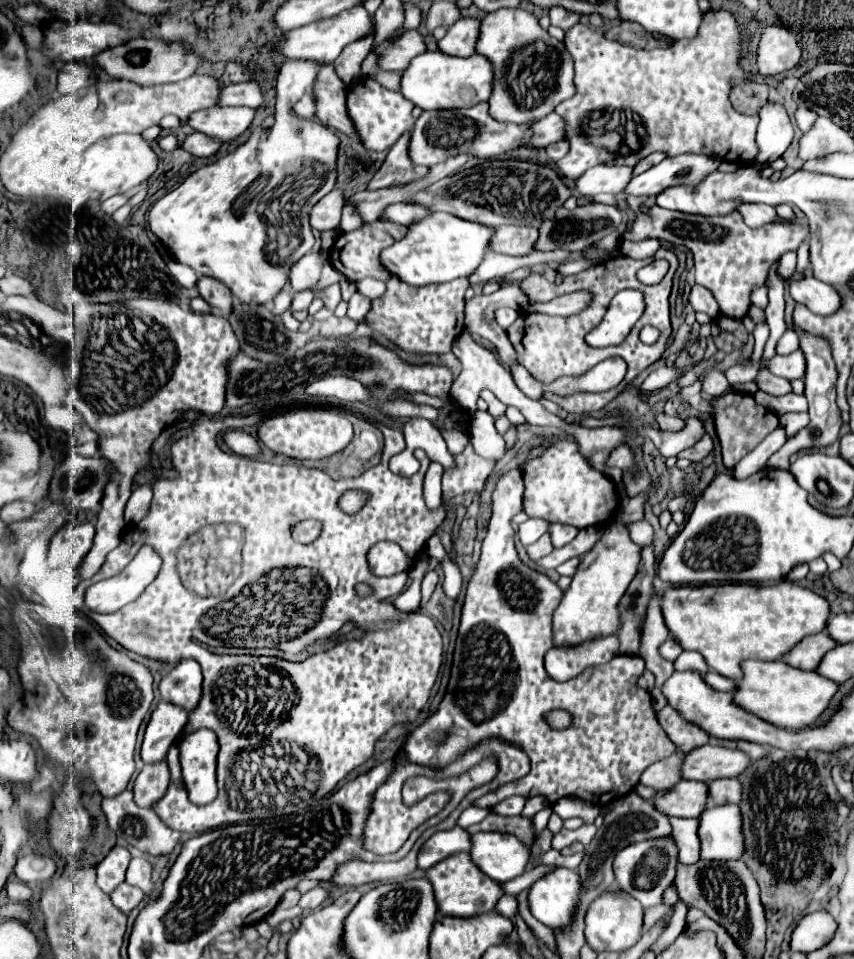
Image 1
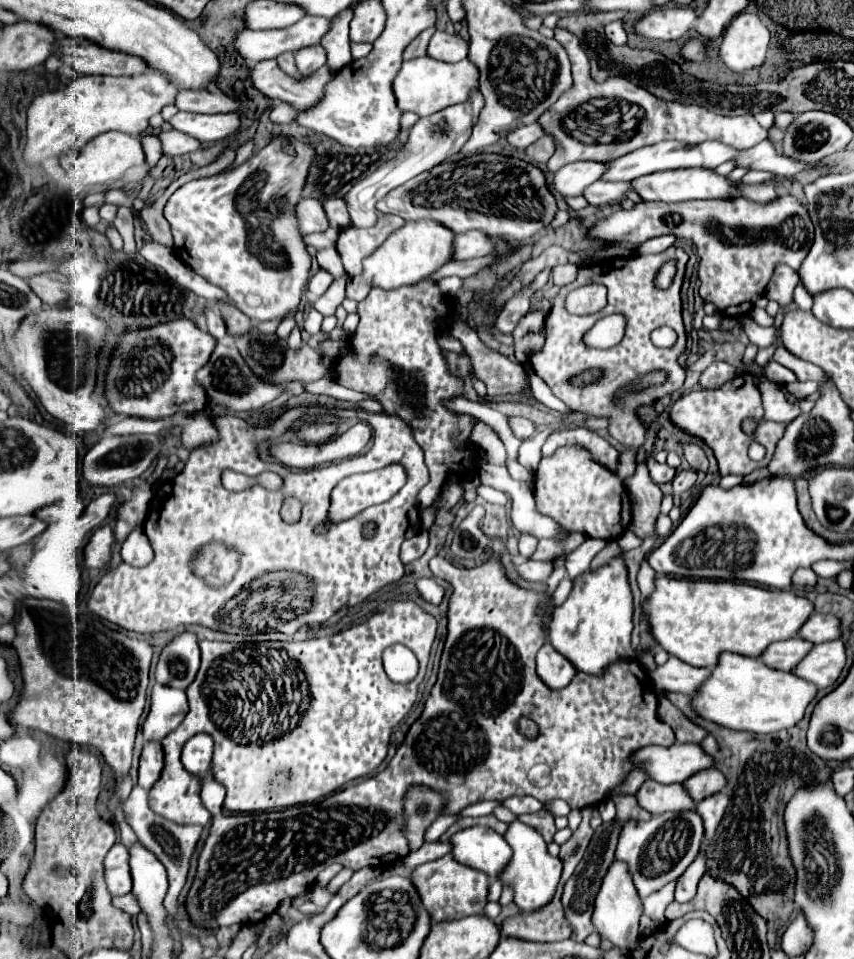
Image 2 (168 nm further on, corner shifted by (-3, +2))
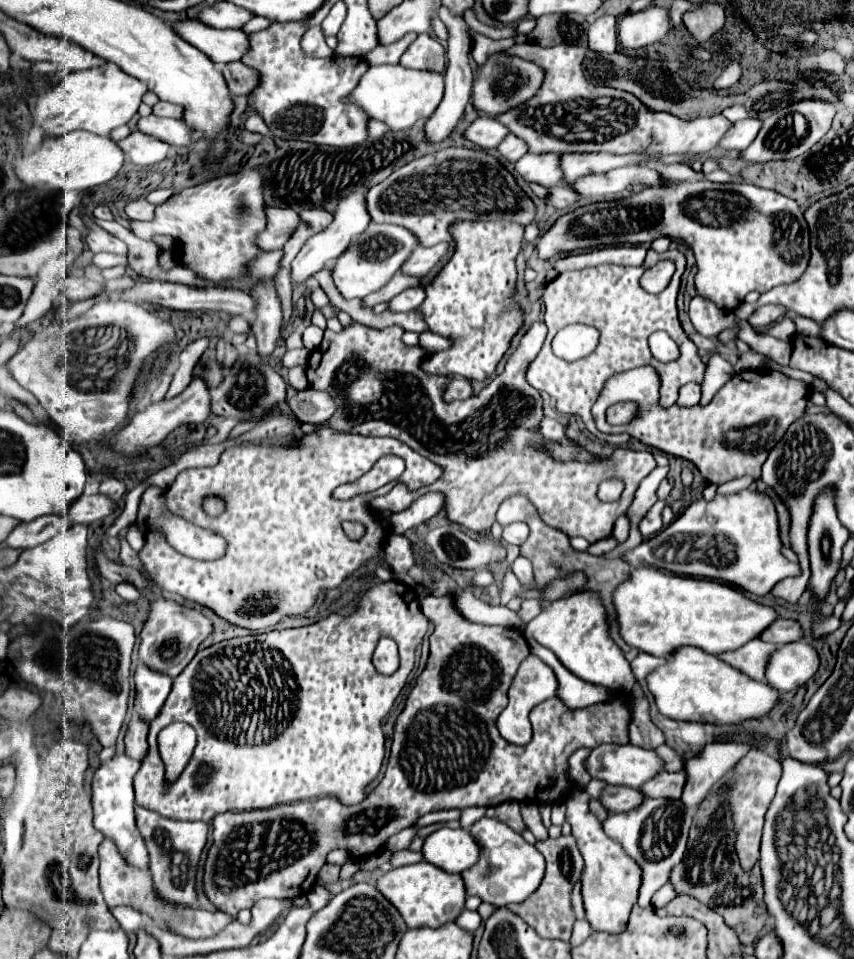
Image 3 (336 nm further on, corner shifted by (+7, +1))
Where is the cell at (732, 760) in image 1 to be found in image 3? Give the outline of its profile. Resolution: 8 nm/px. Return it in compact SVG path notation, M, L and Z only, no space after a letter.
M603 744L591 750L587 768L591 778L605 780L607 784L641 788L647 780L665 770L665 762L657 752L641 746Z

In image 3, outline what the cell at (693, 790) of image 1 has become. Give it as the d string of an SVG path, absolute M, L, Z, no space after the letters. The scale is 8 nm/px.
M605 786L601 794L601 804L609 812L629 812L645 802L645 796L637 788L621 788L621 786Z

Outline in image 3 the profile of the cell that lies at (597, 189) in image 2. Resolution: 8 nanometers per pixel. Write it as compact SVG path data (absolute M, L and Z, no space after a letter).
M557 186L557 188L551 188L551 194L549 194L549 200L547 200L547 204L551 204L551 206L555 206L559 212L561 210L569 210L569 208L575 208L577 206L577 202L579 202L579 194L573 190L573 188L569 188L569 186Z

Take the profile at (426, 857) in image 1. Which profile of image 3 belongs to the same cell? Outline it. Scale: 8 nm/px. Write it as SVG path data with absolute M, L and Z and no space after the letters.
M397 850L391 854L389 858L389 864L393 868L399 868L399 866L407 866L407 864L415 864L415 862L421 862L423 860L423 854L421 852L413 852L413 850Z

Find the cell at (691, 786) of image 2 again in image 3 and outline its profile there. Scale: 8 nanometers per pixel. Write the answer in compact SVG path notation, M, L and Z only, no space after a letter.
M661 772L661 776L655 776L649 780L643 788L647 798L669 798L669 800L679 800L683 794L687 782L685 772Z

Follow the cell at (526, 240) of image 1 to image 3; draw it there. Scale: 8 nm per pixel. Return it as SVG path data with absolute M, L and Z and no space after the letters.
M447 242L429 246L429 248L419 246L417 252L413 252L413 256L405 262L405 268L401 268L401 270L411 276L425 276L437 262L441 262L447 256L449 248L451 248L451 244L447 244Z

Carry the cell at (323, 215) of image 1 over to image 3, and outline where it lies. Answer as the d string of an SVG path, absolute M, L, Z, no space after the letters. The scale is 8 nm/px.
M267 208L267 228L259 236L259 248L263 250L279 250L285 246L289 236L297 230L301 218L291 208Z

